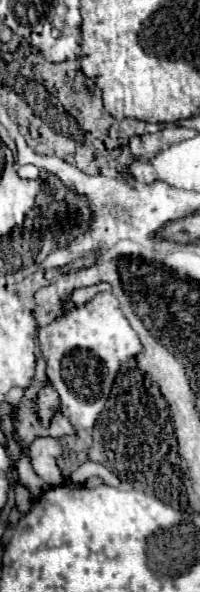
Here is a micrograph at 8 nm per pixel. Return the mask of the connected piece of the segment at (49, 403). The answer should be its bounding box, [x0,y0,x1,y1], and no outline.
[38,383,58,425]

